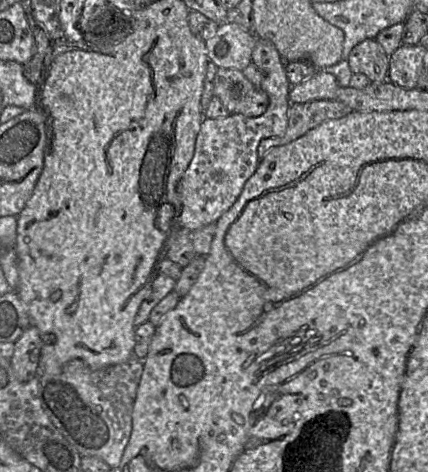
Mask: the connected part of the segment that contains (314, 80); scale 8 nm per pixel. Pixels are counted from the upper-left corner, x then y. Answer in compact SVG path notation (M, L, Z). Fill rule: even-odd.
M317 71L310 78L293 85L289 91L291 104L314 100L334 100L339 89L336 77L325 71Z

